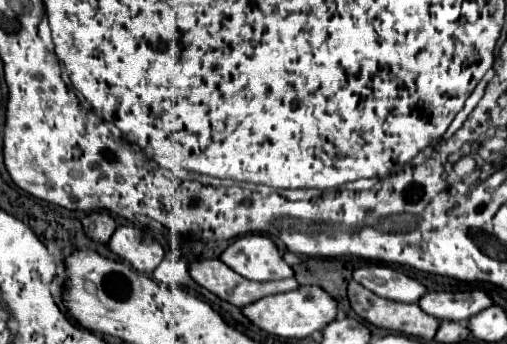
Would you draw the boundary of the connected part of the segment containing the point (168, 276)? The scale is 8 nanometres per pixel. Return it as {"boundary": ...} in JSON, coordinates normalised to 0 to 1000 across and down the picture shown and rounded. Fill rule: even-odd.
{"boundary":[[[323,747],[312,776],[304,782],[300,805],[335,834],[363,840],[363,834],[379,828],[379,811],[371,799],[371,765],[361,753],[339,759],[339,753]]]}

